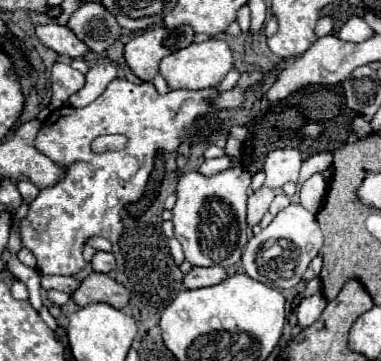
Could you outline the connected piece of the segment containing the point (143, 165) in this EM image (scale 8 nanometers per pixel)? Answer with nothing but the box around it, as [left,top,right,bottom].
[21,72,263,276]

